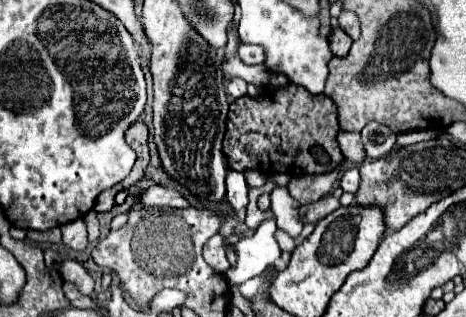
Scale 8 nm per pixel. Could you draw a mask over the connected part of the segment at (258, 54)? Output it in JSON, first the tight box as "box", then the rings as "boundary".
{"box":[240,44,264,64],"boundary":[[[242,44],[240,46],[240,58],[248,64],[262,64],[264,62],[264,50],[260,46],[248,46]]]}

